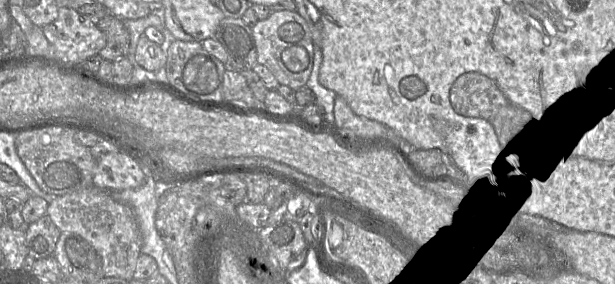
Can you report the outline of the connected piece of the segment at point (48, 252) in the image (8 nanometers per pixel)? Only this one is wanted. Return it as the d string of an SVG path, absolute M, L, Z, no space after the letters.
M47 214L24 228L27 255L37 259L53 256L61 231Z

